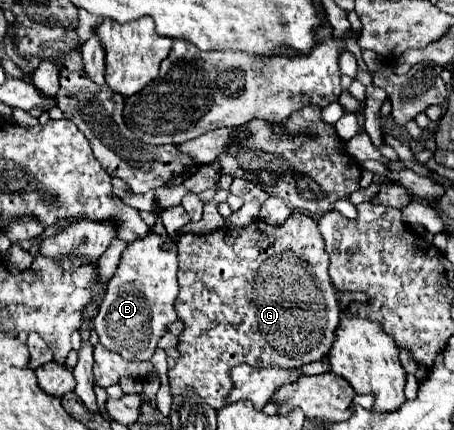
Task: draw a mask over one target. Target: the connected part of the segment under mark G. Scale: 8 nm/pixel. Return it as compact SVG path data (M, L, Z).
M293 211L291 217L287 217L287 221L283 225L269 225L265 221L253 221L251 225L247 227L221 227L213 233L207 233L207 235L195 235L195 233L183 233L177 237L177 249L179 249L179 295L177 295L177 301L175 301L175 311L177 311L177 317L179 321L183 323L183 333L177 337L177 351L179 351L179 357L175 359L175 367L169 369L169 385L171 385L171 395L181 395L185 391L193 391L195 395L199 395L205 403L209 403L213 409L221 409L225 407L225 395L229 391L231 385L223 385L225 379L229 381L229 369L235 367L235 365L241 365L241 363L247 363L247 365L253 365L253 367L281 367L281 369L297 369L305 363L311 363L311 361L319 361L323 359L333 341L335 341L335 331L339 327L339 315L341 315L341 309L339 309L339 299L335 295L335 287L329 279L329 255L325 251L325 241L317 229L317 221L299 213L299 211Z

